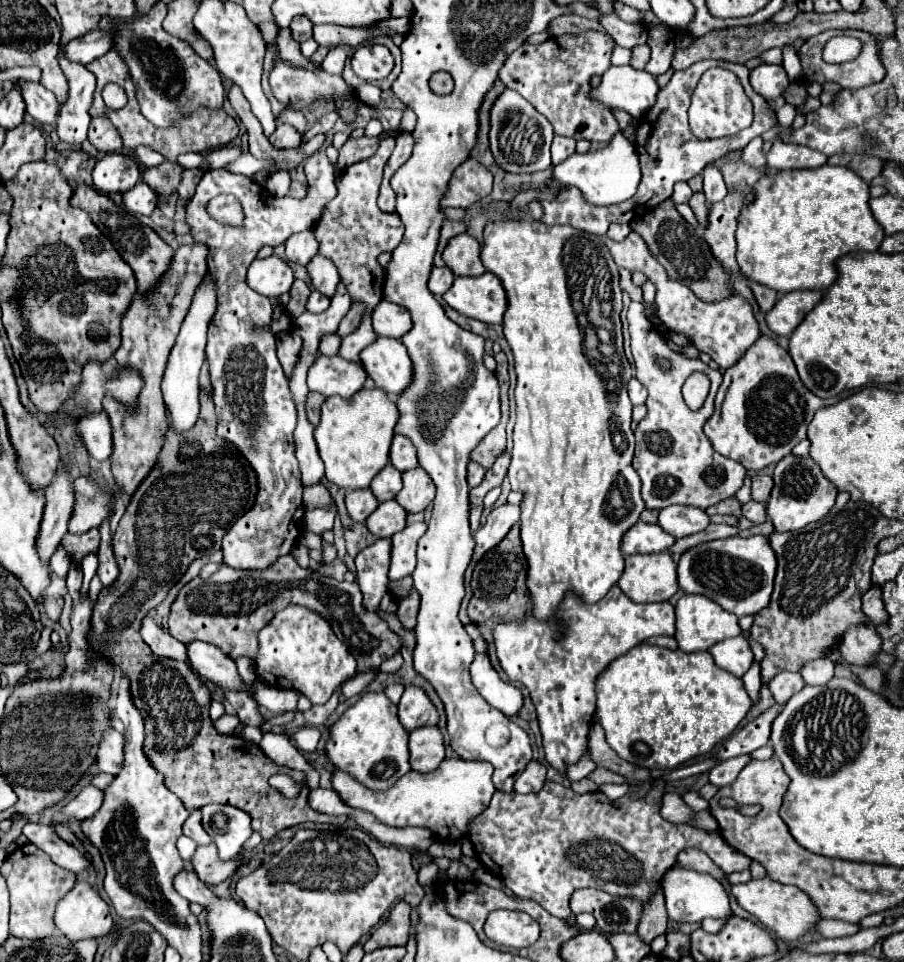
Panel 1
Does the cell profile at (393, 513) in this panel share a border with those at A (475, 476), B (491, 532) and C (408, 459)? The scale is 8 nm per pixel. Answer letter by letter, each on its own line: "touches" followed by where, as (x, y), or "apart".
A: apart
B: apart
C: apart

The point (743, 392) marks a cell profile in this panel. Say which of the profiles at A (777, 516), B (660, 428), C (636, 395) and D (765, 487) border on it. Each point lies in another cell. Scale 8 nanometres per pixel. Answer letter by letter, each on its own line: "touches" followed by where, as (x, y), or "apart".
A: touches (781, 458)
B: touches (712, 445)
C: apart
D: touches (758, 471)

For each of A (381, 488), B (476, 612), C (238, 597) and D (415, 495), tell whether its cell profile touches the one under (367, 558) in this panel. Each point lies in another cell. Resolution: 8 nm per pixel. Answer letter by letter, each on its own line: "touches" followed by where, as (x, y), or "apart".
A: apart
B: apart
C: touches (362, 598)
D: apart

